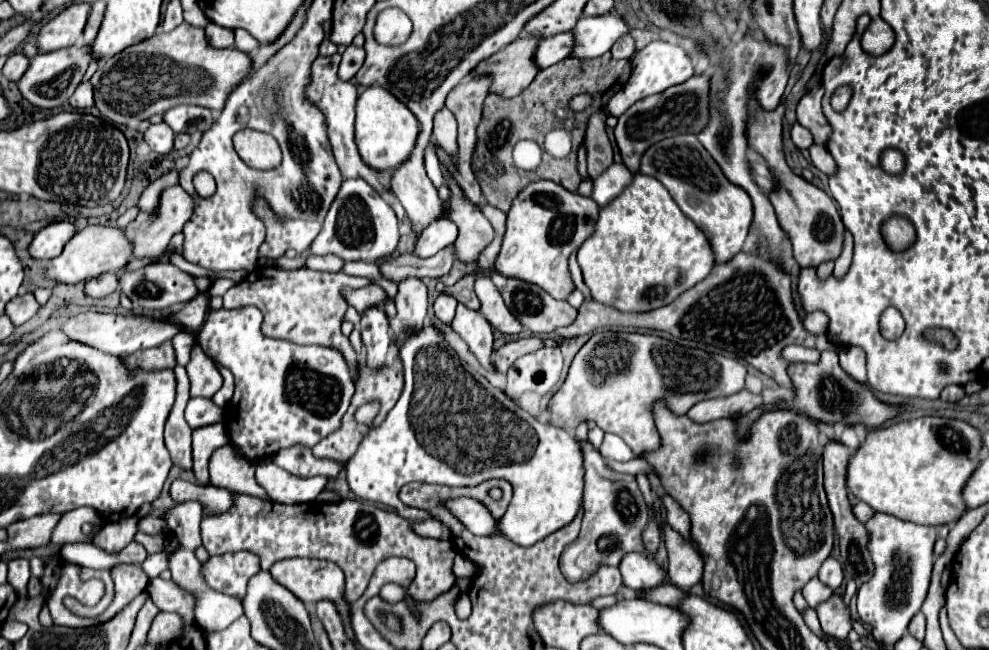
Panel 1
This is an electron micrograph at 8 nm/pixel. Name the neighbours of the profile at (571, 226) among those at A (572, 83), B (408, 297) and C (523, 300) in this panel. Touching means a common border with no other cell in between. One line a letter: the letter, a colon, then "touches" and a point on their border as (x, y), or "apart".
A: touches (539, 180)
B: apart
C: touches (529, 283)

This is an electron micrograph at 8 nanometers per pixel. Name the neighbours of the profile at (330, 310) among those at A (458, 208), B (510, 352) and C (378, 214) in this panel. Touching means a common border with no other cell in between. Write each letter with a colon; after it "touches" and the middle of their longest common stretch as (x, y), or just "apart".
A: apart
B: apart
C: touches (287, 270)

